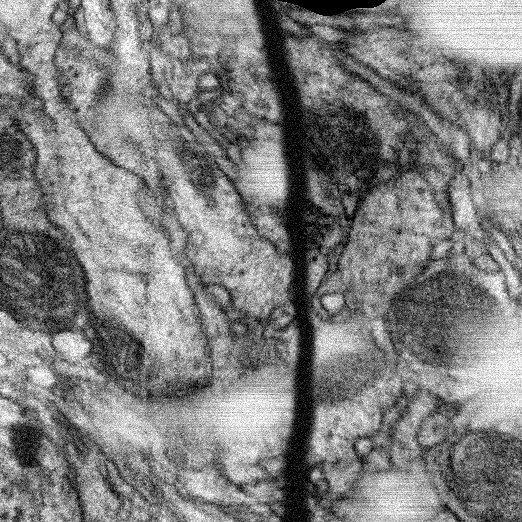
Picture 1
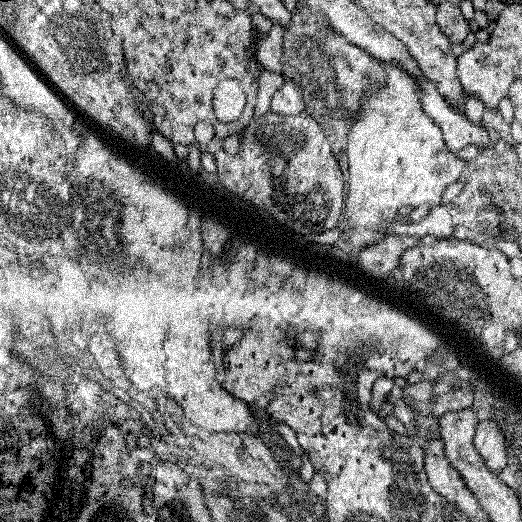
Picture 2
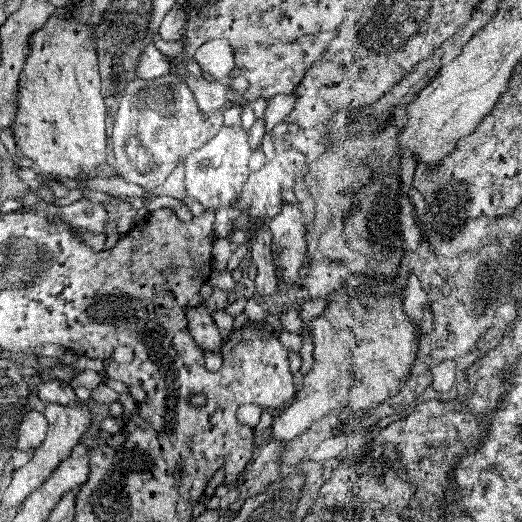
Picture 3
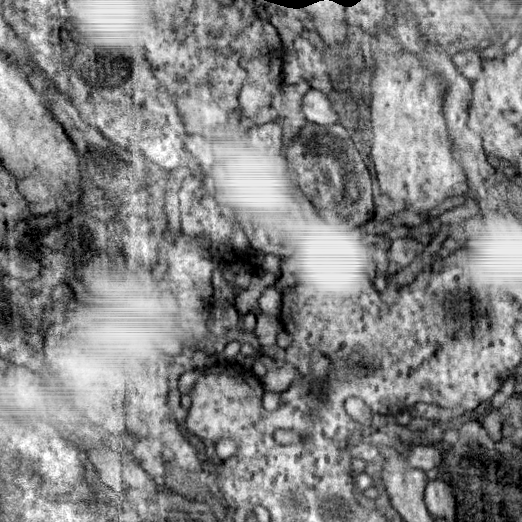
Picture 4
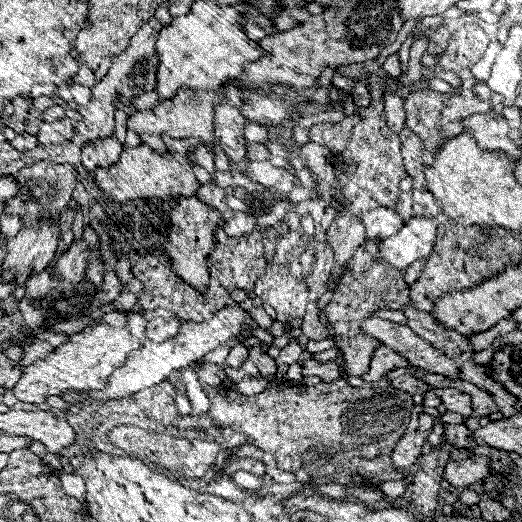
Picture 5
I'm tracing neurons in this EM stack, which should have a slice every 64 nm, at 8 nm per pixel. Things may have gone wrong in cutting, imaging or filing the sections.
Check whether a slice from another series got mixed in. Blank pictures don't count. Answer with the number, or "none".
5

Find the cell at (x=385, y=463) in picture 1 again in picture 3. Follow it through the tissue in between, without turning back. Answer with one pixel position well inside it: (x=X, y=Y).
(x=104, y=395)

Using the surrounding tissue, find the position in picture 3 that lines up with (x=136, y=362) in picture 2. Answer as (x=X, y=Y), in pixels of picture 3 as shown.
(x=378, y=388)

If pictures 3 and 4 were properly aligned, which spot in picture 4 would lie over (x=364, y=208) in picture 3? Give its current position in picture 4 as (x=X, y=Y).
(x=103, y=245)

